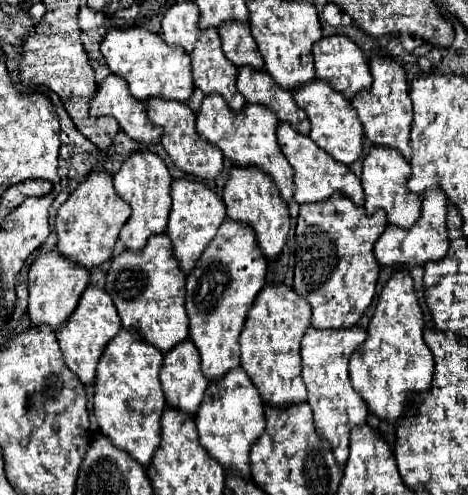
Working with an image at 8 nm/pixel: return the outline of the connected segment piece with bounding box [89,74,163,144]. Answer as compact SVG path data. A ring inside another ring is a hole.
M111 74L99 84L97 94L91 98L89 110L93 118L113 116L121 130L139 144L159 144L161 140L163 130L149 122L143 102L133 98L121 76Z

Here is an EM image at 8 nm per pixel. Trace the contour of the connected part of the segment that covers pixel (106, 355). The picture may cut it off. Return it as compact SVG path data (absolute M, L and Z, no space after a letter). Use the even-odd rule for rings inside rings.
M121 330L105 348L95 378L93 412L101 432L121 450L131 454L143 468L149 466L155 450L161 442L161 414L165 410L165 398L159 384L159 370L163 356L141 336Z

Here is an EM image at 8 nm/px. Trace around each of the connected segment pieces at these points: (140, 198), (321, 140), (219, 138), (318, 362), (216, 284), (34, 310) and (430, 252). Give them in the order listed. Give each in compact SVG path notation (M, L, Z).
M135 152L125 160L121 170L113 176L115 192L131 206L131 216L127 224L121 228L119 240L123 242L125 250L139 252L145 244L147 238L153 234L163 234L167 228L167 216L171 210L171 182L173 178L169 176L169 170L165 162L151 152Z
M319 78L311 80L309 84L303 84L293 90L293 98L299 108L303 108L311 122L311 140L323 148L333 160L351 166L355 160L363 154L363 130L361 122L357 118L357 112L353 110L351 102L337 90L333 90L327 82L321 82Z
M219 94L205 96L201 110L197 114L197 134L209 144L221 148L223 156L239 168L259 168L271 176L273 184L279 188L281 200L293 200L293 168L283 156L277 142L277 116L261 104L247 104L241 114L235 114Z
M359 326L347 330L315 330L309 328L301 342L301 376L307 386L307 404L313 410L315 428L321 440L325 440L339 466L345 466L349 456L349 434L367 420L367 406L357 396L349 382L349 358L365 342L367 332Z
M225 220L211 244L201 254L195 270L187 276L185 308L189 316L189 338L201 354L201 370L209 382L221 380L229 370L239 368L239 334L247 310L265 286L267 262L257 250L253 232L241 222Z
M49 252L49 254L41 254L29 268L29 320L33 328L39 326L49 326L53 330L59 330L69 316L73 314L73 310L77 308L79 296L81 292L87 288L89 284L89 270L83 270L81 266L69 262L67 258L61 258L61 254Z
M431 188L429 194L423 194L423 214L411 228L387 226L375 244L375 260L379 266L423 266L427 262L437 262L447 254L449 238L445 230L447 198L441 190Z

